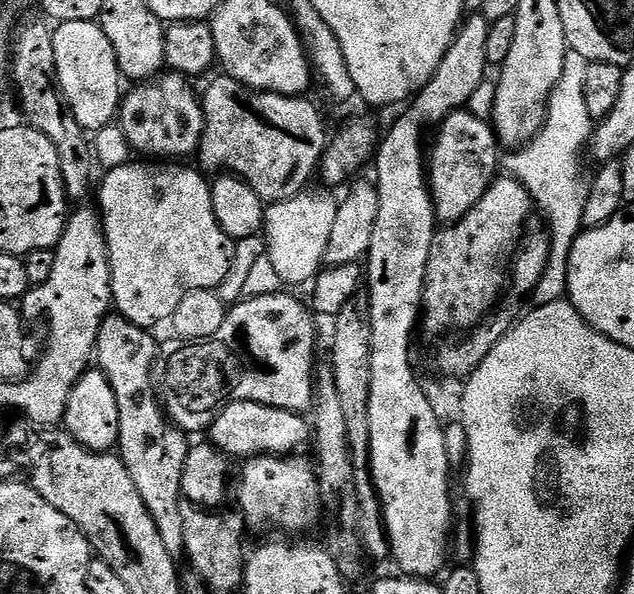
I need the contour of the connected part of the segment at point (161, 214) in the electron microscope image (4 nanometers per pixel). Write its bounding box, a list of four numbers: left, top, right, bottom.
[97,163,235,331]

